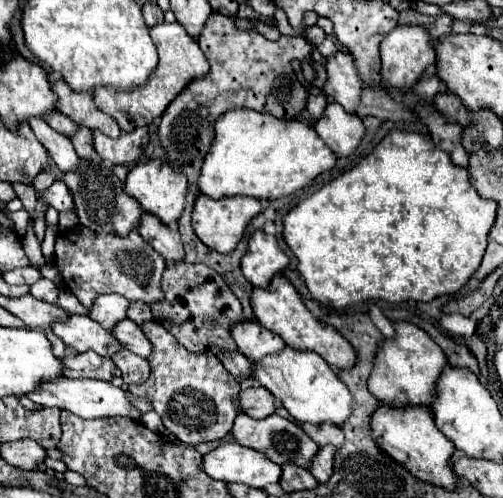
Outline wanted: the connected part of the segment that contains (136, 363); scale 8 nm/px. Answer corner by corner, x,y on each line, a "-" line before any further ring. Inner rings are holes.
119,350
111,356
115,366
123,372
123,382
127,384
143,384
149,378
149,362
129,350

